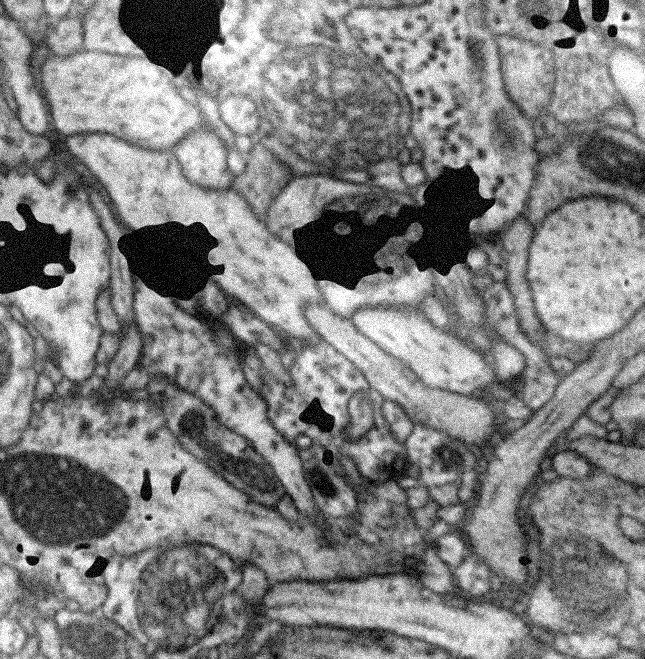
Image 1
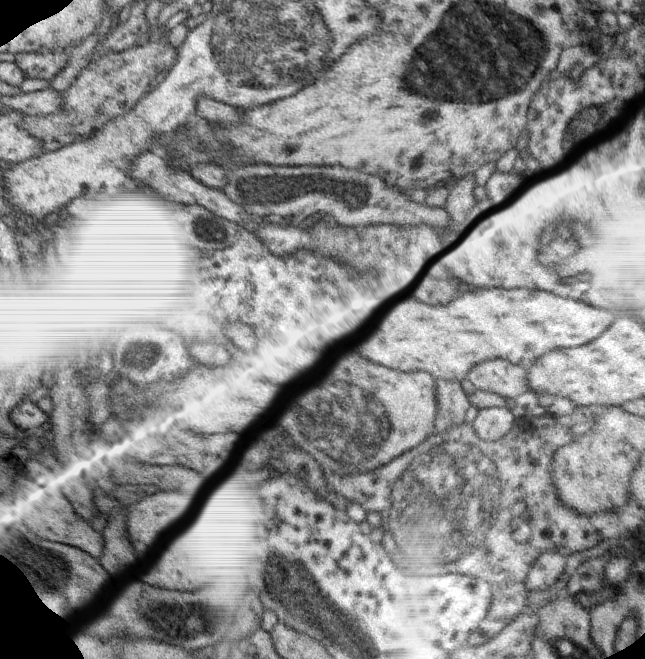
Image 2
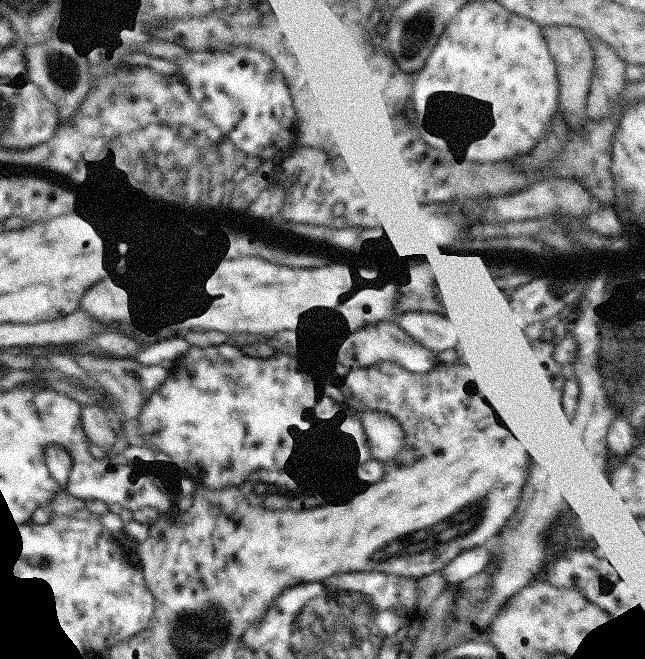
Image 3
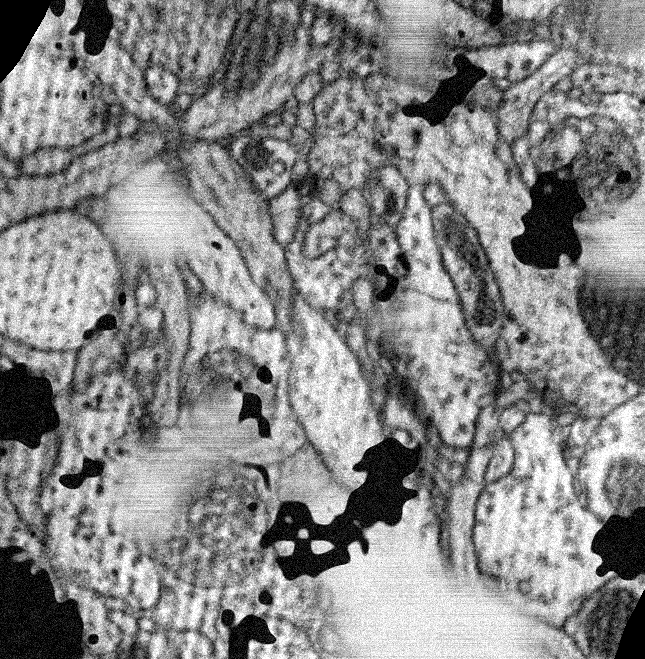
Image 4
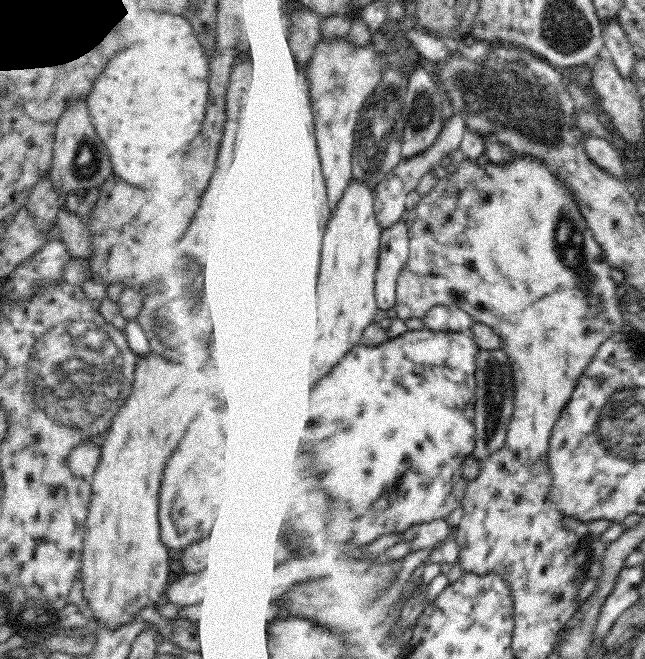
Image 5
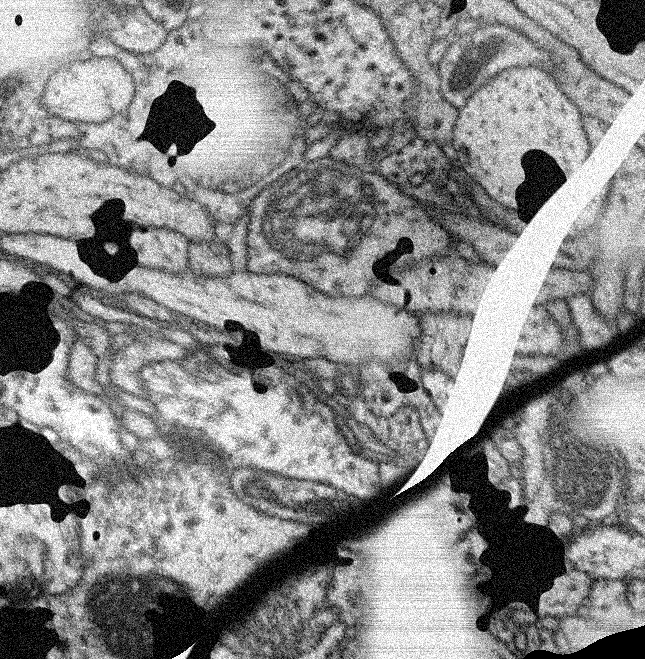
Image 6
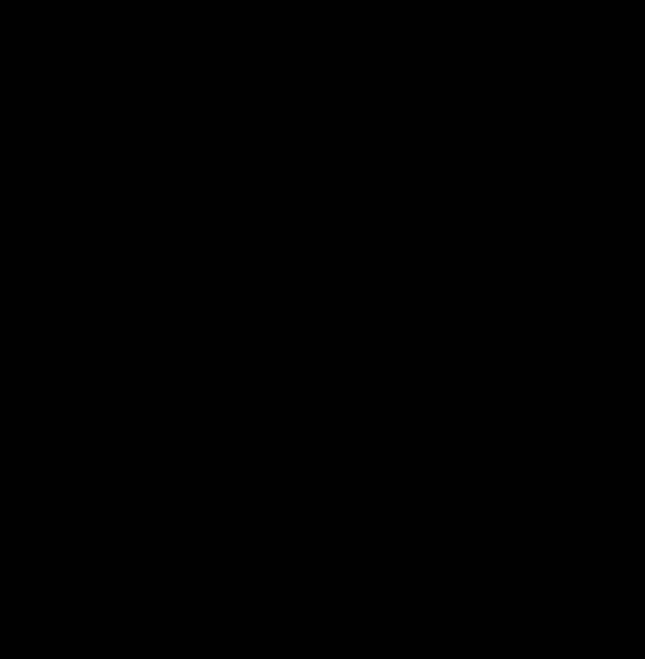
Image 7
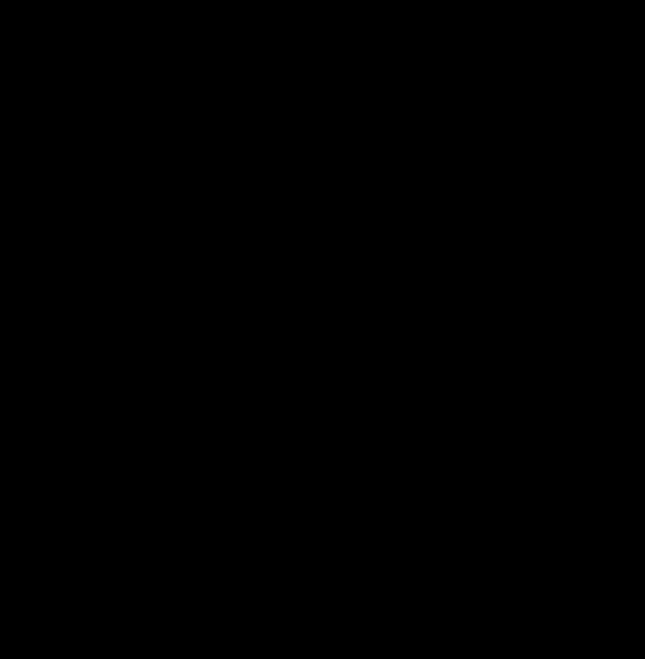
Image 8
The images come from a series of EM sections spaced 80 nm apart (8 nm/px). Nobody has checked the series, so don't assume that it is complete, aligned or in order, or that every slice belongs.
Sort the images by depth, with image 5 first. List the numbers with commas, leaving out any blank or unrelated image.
5, 3, 6, 4, 1, 2

